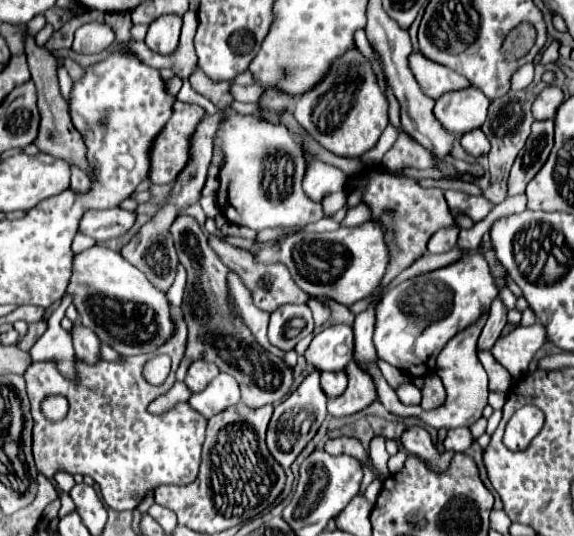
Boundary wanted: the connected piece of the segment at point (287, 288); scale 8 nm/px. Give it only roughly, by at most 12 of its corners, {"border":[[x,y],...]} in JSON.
{"border":[[216,234],[208,242],[252,292],[262,310],[308,294],[292,280],[282,262],[262,264],[254,252]]}

